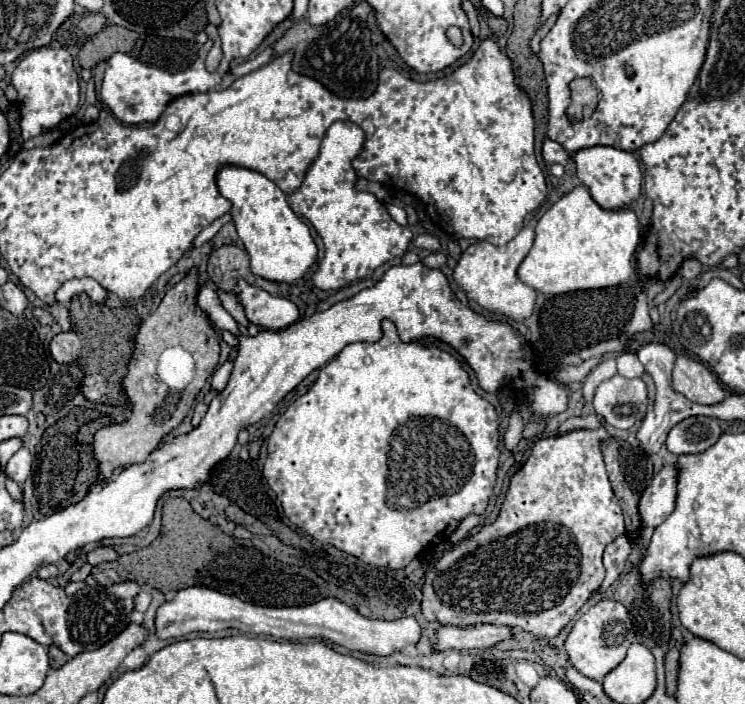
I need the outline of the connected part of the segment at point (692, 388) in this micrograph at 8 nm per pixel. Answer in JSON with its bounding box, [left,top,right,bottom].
[672,356,726,406]

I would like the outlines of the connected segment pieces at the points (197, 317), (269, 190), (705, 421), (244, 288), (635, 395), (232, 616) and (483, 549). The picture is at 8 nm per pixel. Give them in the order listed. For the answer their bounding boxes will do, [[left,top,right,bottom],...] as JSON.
[[94,270,220,482],[218,166,318,284],[666,416,722,454],[234,278,300,330],[594,374,648,430],[156,586,420,656],[422,428,624,636]]

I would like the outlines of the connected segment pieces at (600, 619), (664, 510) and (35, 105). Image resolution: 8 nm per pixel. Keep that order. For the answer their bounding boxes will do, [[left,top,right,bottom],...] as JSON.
[[566,598,634,682],[638,464,678,528],[12,46,80,140]]

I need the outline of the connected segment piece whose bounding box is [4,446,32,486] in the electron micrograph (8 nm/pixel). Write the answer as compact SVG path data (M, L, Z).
M22 446L10 460L8 460L8 464L6 464L6 474L10 474L20 486L24 484L24 480L26 480L26 476L30 474L30 466L32 466L32 454L30 454L30 450L26 448L26 446Z

